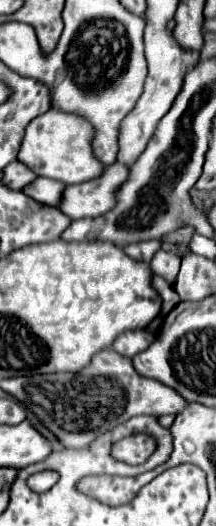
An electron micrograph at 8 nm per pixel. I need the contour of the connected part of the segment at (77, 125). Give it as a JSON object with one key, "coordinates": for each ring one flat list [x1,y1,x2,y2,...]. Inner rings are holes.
{"coordinates":[[49,110,31,120,31,124,27,126,18,160,27,164,37,176,53,178,67,186,81,184,101,176,101,172,105,170,105,166,99,164,99,160,93,156,91,140,93,140,93,126,87,120,81,120,81,116,73,116,61,110]]}

